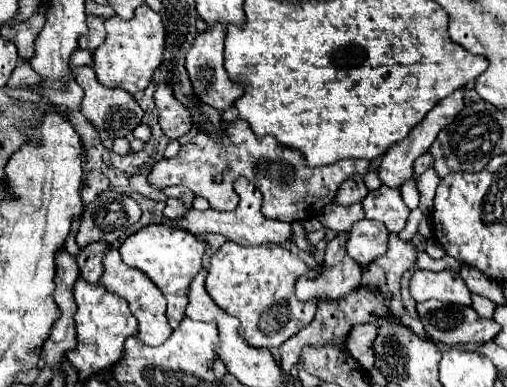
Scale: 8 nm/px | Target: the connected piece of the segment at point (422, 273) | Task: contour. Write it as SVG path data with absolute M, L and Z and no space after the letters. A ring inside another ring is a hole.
M414 270L410 280L410 294L416 302L434 298L446 304L472 304L472 294L456 270Z

